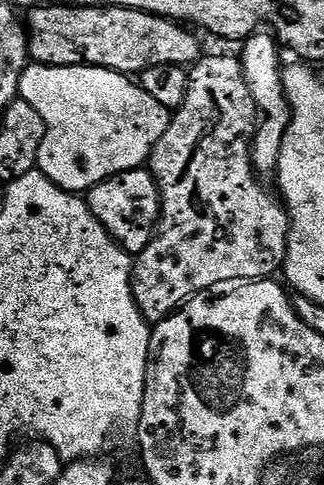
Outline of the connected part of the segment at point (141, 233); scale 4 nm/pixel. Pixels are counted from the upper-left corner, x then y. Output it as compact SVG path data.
M141 166L111 176L100 184L95 184L86 193L88 209L102 222L102 226L115 240L124 246L129 254L138 254L146 250L146 246L156 235L162 215L160 211L160 187L157 186L151 171Z

